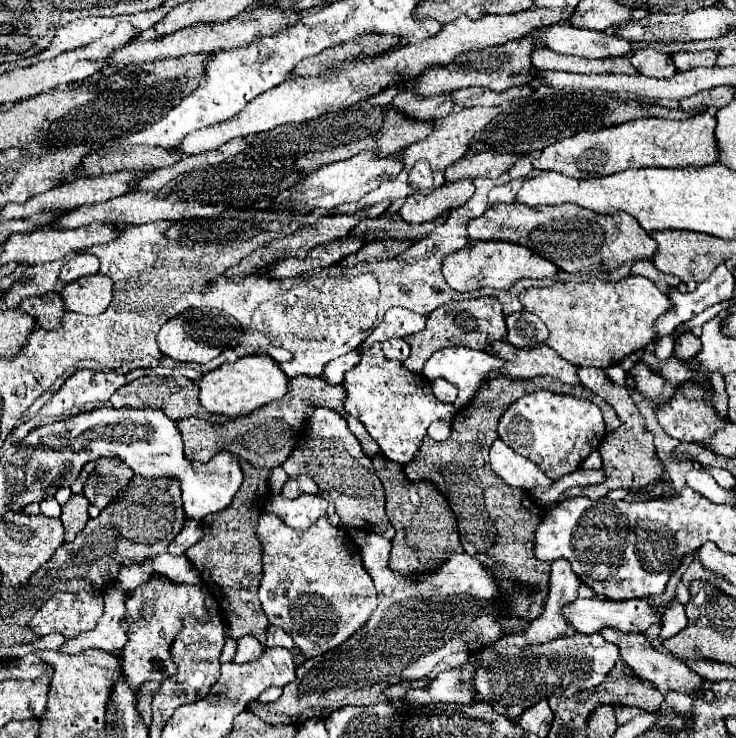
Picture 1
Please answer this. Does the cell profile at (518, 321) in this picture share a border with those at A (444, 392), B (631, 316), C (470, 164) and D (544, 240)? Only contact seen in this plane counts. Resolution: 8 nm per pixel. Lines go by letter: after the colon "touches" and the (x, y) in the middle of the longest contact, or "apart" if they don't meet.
A: apart
B: touches (540, 320)
C: apart
D: apart

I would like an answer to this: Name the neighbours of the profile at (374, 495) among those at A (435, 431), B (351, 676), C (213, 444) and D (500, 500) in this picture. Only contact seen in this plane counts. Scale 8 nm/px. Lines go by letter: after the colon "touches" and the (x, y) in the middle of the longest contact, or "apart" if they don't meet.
A: apart
B: touches (380, 534)
C: touches (346, 424)
D: apart

